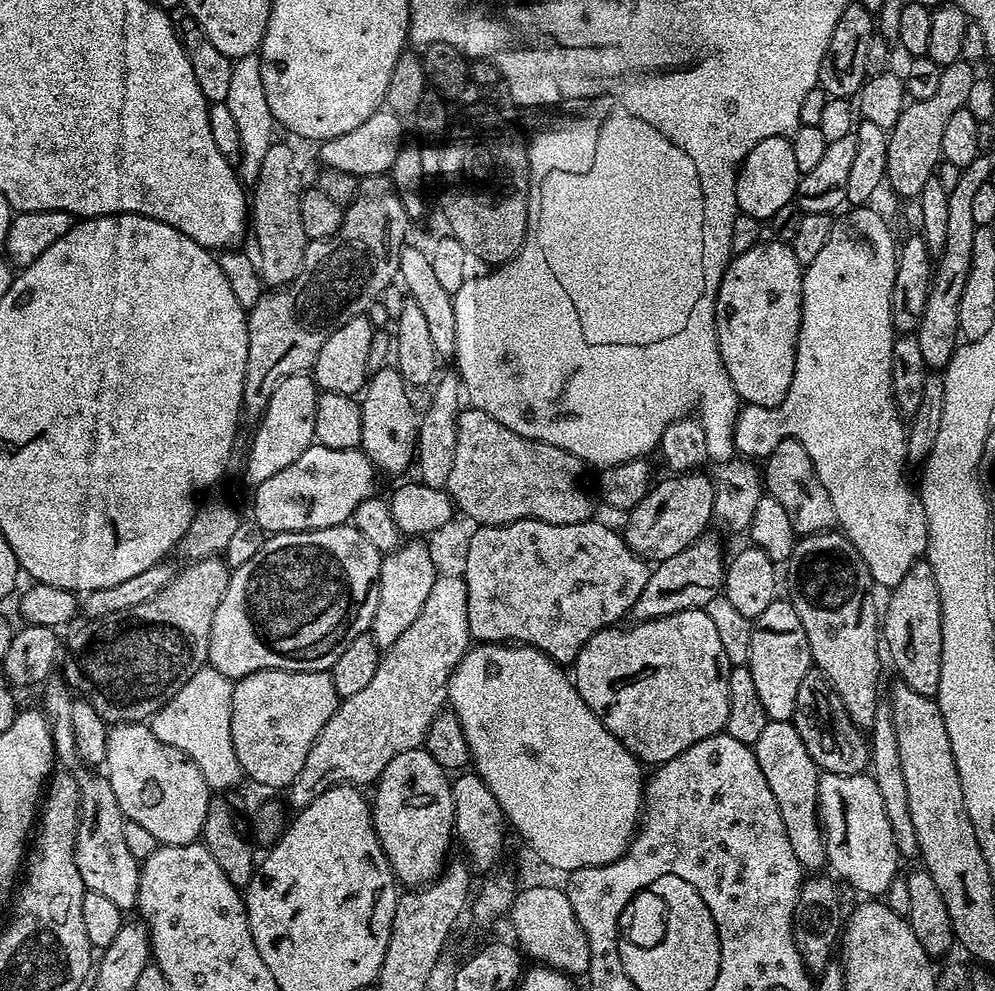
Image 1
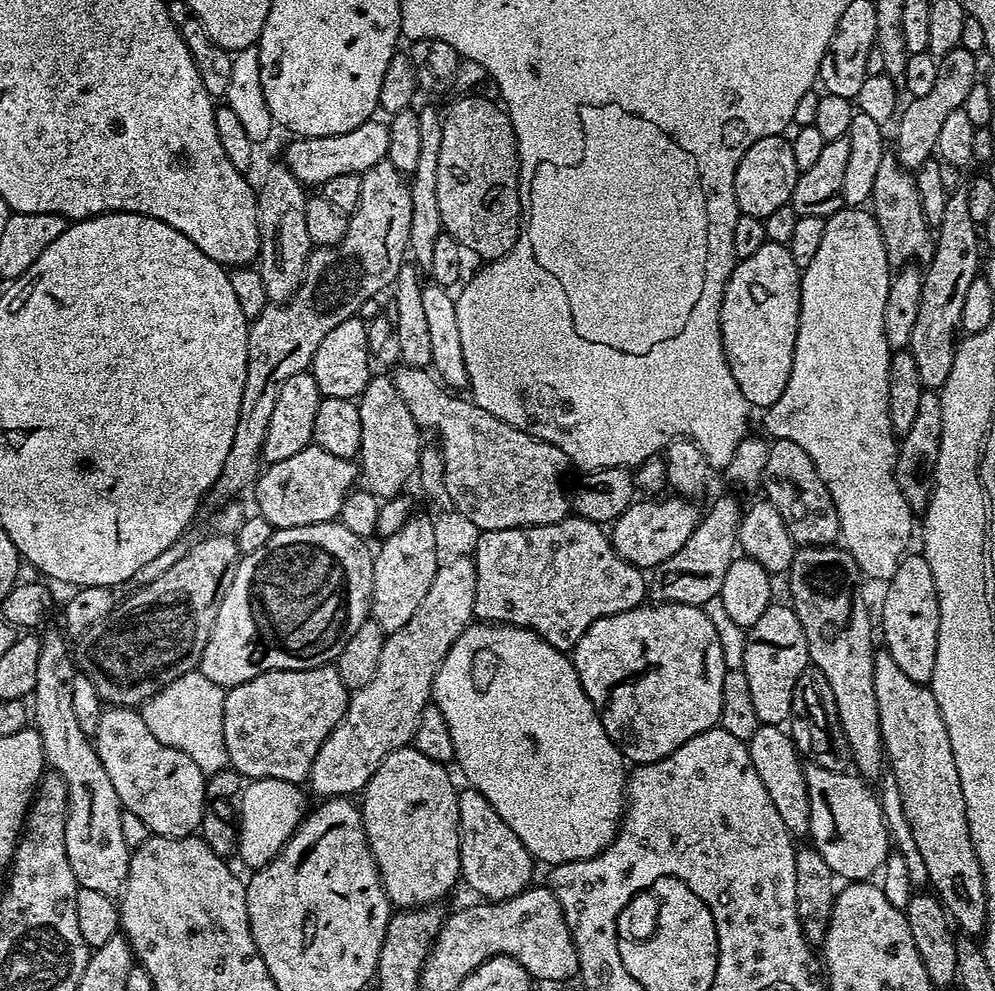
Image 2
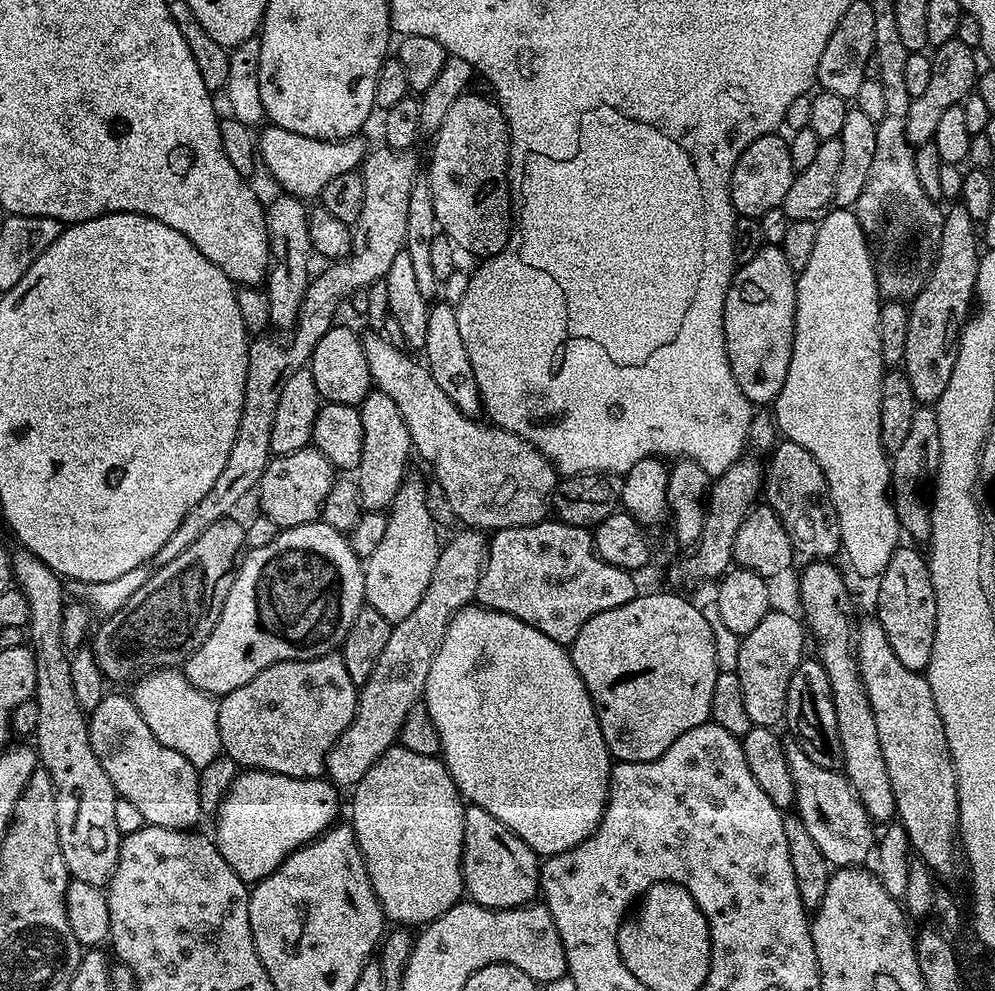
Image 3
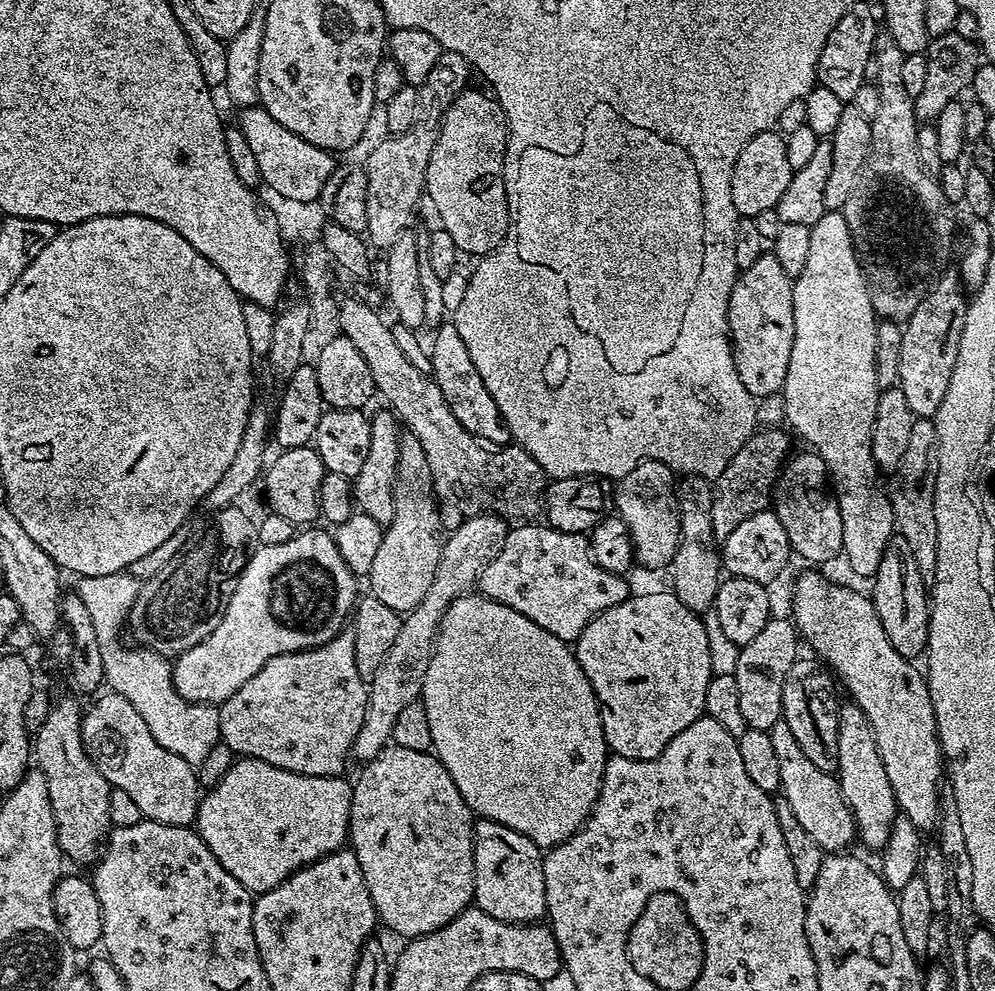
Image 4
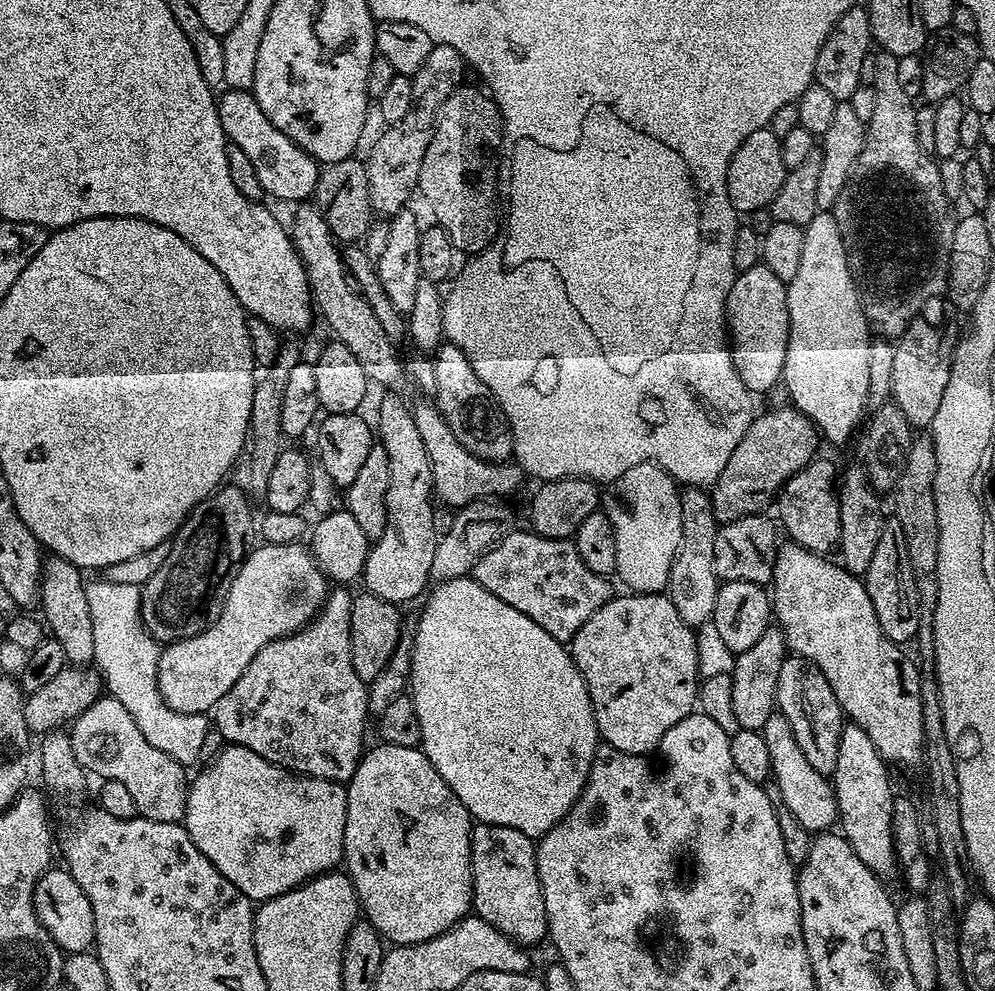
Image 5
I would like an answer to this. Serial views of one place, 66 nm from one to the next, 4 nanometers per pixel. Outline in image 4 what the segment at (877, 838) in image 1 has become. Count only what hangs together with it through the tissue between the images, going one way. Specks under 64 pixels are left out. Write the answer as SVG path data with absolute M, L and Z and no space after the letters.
M781 718L774 722L774 726L767 731L775 757L778 758L778 778L780 779L780 792L782 799L790 802L799 825L810 834L818 847L825 853L836 854L847 846L851 840L857 839L856 823L852 811L846 806L846 798L842 798L840 781L831 772L818 770L806 754L802 754L802 746L794 739L790 726Z

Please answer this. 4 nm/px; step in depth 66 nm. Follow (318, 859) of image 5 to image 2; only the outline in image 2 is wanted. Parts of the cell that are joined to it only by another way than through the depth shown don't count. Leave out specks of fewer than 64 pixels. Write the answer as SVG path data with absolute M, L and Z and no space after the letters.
M262 778L243 785L243 791L238 797L238 857L248 870L266 867L271 860L276 859L285 842L296 833L296 828L306 815L303 791L305 789L301 785L278 778Z

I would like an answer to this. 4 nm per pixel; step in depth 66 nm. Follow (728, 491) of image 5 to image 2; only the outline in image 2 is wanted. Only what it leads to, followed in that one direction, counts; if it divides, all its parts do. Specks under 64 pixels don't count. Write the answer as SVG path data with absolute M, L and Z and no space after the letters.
M720 496L701 515L698 526L686 546L671 558L666 558L659 566L651 569L646 592L653 601L661 604L695 604L702 606L710 598L720 595L726 570L730 570L733 560L738 556L740 538L741 505L736 505L732 496Z

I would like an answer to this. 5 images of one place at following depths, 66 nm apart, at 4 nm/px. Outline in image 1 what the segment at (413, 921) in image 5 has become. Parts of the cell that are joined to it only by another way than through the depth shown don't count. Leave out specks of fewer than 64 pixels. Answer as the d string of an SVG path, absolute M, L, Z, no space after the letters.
M421 746L390 758L375 788L376 797L370 800L374 830L397 881L408 884L404 886L429 884L440 875L449 859L448 847L454 844L454 798L449 773Z

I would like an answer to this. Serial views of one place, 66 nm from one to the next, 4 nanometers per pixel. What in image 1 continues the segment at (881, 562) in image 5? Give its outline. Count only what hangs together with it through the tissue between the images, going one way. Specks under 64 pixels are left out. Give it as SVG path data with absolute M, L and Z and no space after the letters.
M927 559L916 561L910 570L906 570L906 578L898 582L896 588L891 589L888 609L882 612L882 644L886 649L886 656L892 659L899 679L910 690L918 690L918 694L935 697L938 690L938 678L942 678L942 610L940 609L940 591L938 582L934 578L934 570L928 565Z

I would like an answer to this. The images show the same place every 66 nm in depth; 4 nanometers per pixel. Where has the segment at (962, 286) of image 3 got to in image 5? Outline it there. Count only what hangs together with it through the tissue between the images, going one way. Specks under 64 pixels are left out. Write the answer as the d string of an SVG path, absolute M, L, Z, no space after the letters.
M917 318L910 322L910 326L903 332L894 344L894 378L892 379L892 395L890 397L891 403L898 406L898 410L906 416L911 422L913 429L920 430L920 428L927 429L934 422L934 414L938 414L938 405L942 403L942 394L946 391L946 382L950 382L950 370L952 369L952 355L956 349L956 341L958 339L958 331L952 324L931 324L925 318Z

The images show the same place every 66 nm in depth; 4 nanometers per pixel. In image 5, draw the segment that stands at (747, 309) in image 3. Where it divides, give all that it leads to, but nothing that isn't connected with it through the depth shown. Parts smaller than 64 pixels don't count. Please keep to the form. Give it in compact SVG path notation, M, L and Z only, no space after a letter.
M761 262L737 275L728 295L726 328L730 333L734 370L738 370L738 378L742 378L749 392L763 394L782 379L788 349L788 290L785 281L780 280L778 274L774 274L774 270L770 270Z

